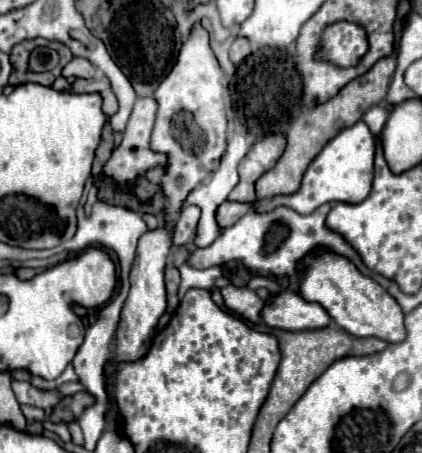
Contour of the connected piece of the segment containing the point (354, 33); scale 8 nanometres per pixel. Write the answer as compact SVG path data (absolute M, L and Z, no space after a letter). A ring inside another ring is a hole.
M338 21L332 27L326 27L322 35L320 57L332 61L338 67L356 65L362 55L368 51L368 39L362 27L352 23Z

